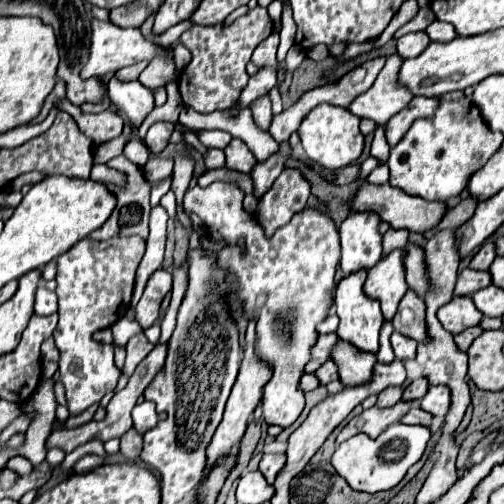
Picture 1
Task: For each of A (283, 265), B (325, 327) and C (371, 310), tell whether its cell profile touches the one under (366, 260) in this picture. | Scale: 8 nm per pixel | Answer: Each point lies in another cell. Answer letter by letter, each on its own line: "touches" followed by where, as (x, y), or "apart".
A: touches (340, 247)
B: apart
C: touches (356, 272)

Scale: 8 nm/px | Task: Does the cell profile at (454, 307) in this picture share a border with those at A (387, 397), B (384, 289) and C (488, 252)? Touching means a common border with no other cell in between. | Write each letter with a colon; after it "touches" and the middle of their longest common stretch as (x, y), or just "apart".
A: apart
B: apart
C: apart

